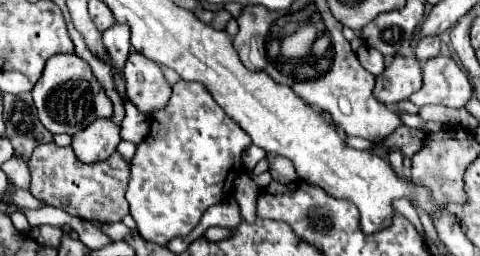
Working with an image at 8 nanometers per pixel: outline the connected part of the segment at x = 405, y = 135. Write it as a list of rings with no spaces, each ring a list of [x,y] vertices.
[[[400,125],[394,135],[388,135],[384,139],[384,149],[400,149],[406,157],[412,157],[420,147],[422,147],[422,139],[424,139],[424,133],[422,131],[416,131],[416,129],[408,129],[404,125]]]

